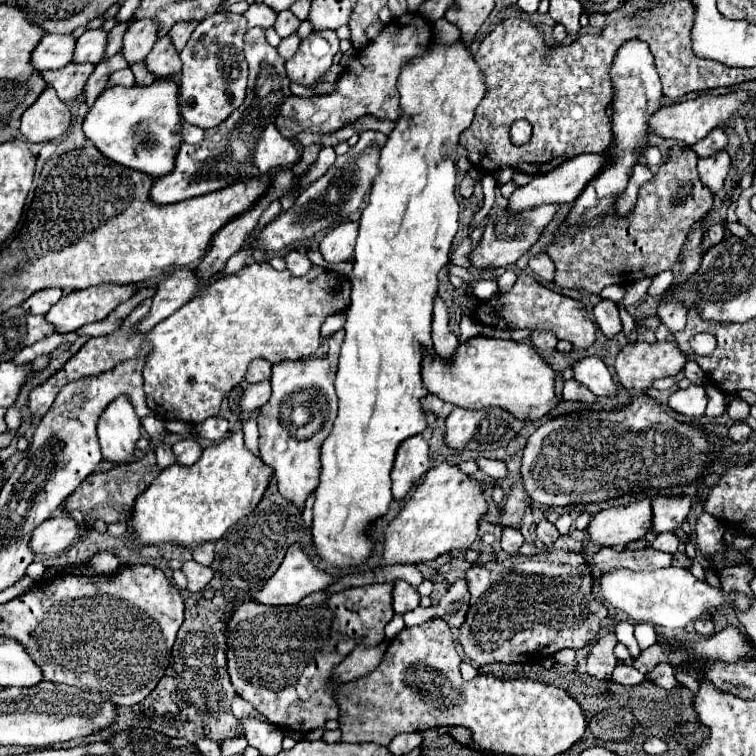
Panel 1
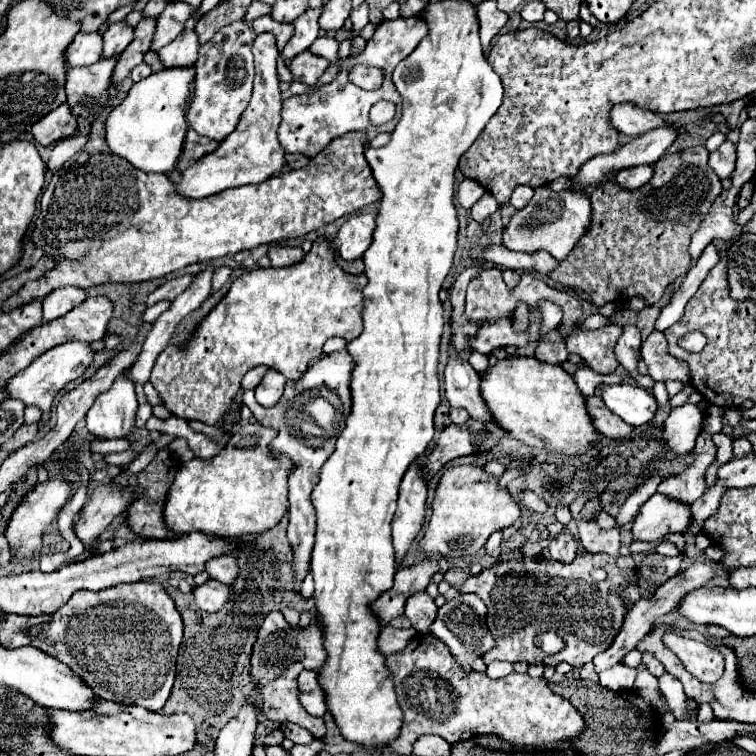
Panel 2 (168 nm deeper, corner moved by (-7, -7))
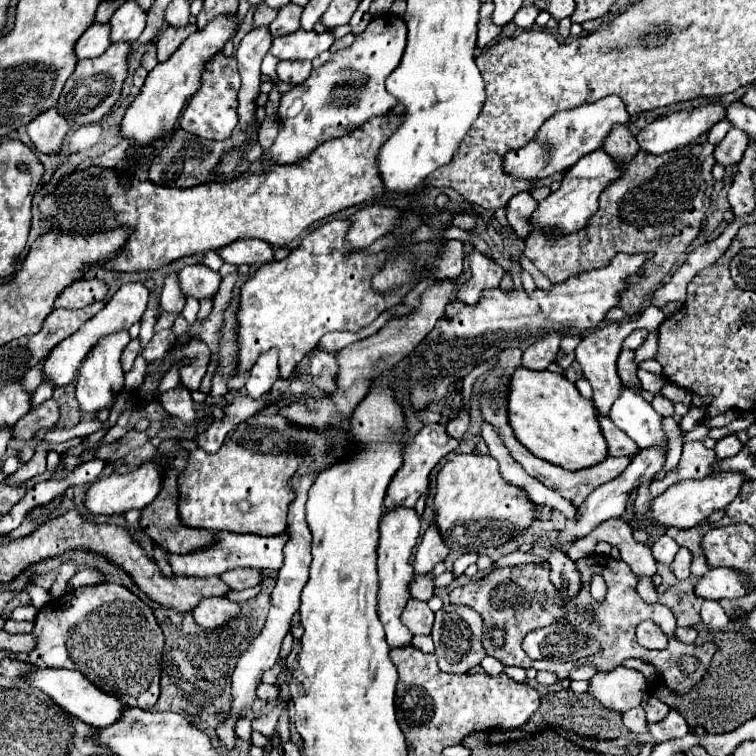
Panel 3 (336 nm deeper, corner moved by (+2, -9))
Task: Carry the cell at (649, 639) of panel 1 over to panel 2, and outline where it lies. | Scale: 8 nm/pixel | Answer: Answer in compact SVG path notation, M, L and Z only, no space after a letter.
M618 663L618 665L606 669L606 671L602 671L602 673L598 675L598 685L600 685L600 687L606 687L606 689L612 689L612 691L632 689L638 673L646 669L647 667L644 663L637 668L625 667Z

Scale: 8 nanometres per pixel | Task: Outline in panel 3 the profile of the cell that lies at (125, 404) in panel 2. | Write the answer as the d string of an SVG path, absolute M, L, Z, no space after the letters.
M121 331L121 333L115 333L107 339L101 339L91 349L91 355L87 355L87 359L83 361L83 367L79 369L79 377L77 377L77 401L81 405L81 411L85 411L89 415L97 415L103 409L111 409L111 405L117 399L117 393L125 385L125 375L123 375L119 357L129 341L131 341L129 333Z

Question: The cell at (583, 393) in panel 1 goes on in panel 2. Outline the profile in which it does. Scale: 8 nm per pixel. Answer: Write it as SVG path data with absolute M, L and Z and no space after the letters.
M586 397L586 405L588 405L588 413L592 415L596 429L608 437L608 439L624 439L632 433L632 427L628 423L624 423L620 417L616 417L606 405L604 401L600 401L600 397Z

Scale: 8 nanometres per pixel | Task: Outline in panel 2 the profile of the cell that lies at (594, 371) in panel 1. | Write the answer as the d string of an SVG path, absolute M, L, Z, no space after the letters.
M606 385L602 389L606 407L632 427L642 427L658 413L658 403L650 391L634 385Z

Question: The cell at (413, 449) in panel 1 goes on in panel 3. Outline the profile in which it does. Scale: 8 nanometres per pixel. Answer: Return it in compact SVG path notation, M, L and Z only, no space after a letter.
M395 505L393 509L389 509L383 517L381 517L381 539L379 539L379 561L377 561L377 569L379 569L379 619L385 627L385 635L387 635L387 643L389 647L405 647L411 643L413 635L411 631L401 623L401 613L403 607L409 599L409 581L413 577L413 567L409 563L411 557L411 549L417 545L417 537L419 537L419 527L421 527L421 515L405 505Z

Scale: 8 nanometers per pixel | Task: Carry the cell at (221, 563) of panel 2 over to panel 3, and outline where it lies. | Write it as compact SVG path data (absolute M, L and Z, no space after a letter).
M231 569L219 575L219 579L235 591L243 591L247 587L255 587L261 579L261 573L255 569Z

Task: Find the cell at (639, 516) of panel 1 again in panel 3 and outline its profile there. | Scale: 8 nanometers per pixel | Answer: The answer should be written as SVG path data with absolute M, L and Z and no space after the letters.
M727 473L717 477L705 477L699 481L683 481L675 487L669 487L663 495L655 497L649 503L649 513L653 521L657 521L663 527L677 527L677 529L691 529L699 523L703 523L709 515L713 515L719 509L725 509L739 493L739 487L743 483L743 475L739 473Z

